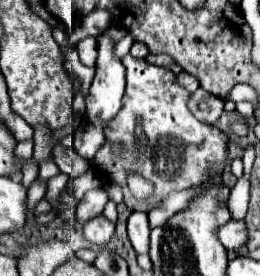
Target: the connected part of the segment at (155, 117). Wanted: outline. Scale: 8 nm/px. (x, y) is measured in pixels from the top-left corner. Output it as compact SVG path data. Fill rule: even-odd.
M126 55L122 59L126 65L126 93L122 99L122 109L112 119L104 133L106 133L106 145L96 153L92 165L96 169L102 169L108 177L116 179L118 185L124 191L124 203L130 211L152 211L166 195L172 191L180 189L190 189L196 187L202 179L206 179L208 171L224 171L226 161L228 161L228 135L220 131L214 125L200 123L192 111L186 107L190 93L176 81L176 75L158 65L150 65L144 59L134 59L132 55ZM136 117L144 119L144 133L146 133L146 153L144 153L144 169L142 169L142 159L136 153ZM120 141L124 145L122 155L112 153L112 143ZM128 173L144 173L146 179L154 181L156 185L156 195L148 201L138 201L128 189L126 177Z

